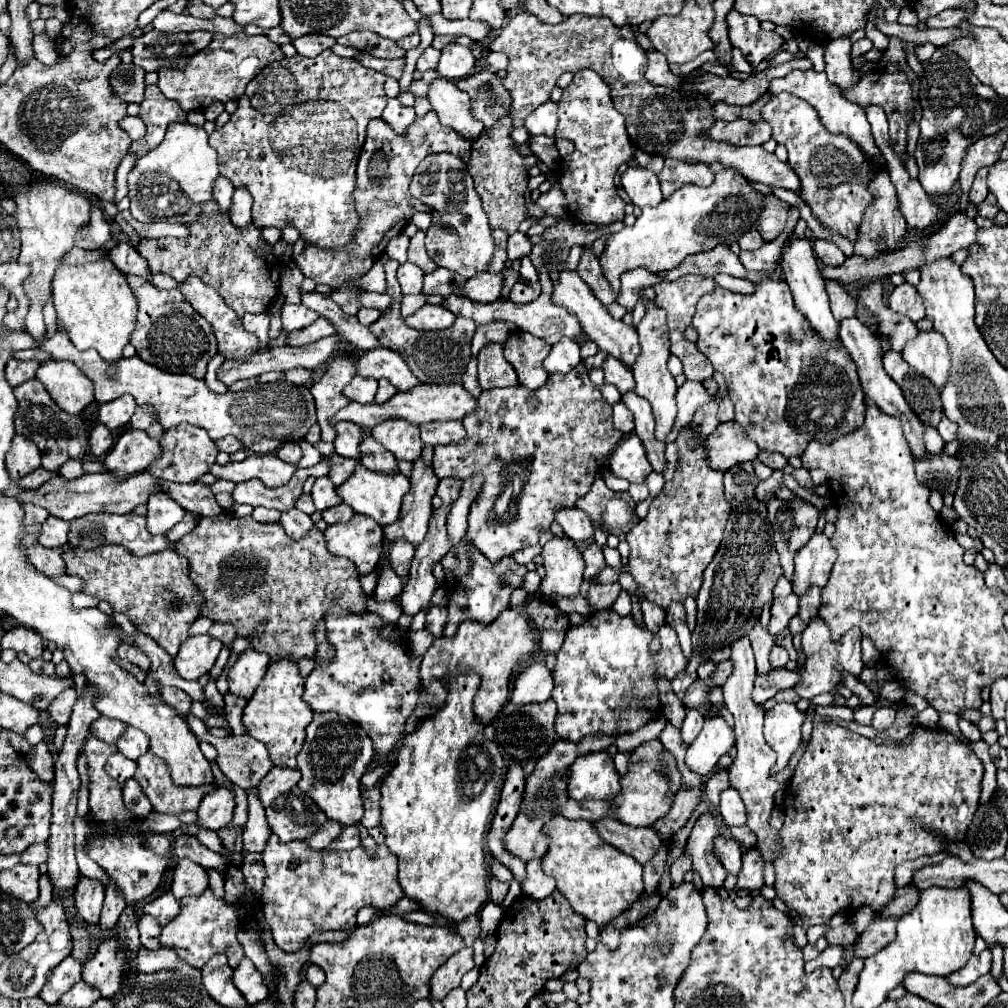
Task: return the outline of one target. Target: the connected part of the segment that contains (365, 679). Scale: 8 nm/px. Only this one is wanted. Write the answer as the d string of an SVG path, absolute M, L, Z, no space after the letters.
M338 606L326 612L326 634L334 644L336 654L332 662L312 670L306 678L302 698L314 712L334 710L358 722L372 738L376 756L386 758L404 738L406 720L418 704L416 686L420 682L420 658L412 658L408 646L404 646L404 650L396 650L390 642L380 642L380 638L372 634L372 626L376 626L376 622L380 622L380 616L372 612L348 614L348 610L340 610Z

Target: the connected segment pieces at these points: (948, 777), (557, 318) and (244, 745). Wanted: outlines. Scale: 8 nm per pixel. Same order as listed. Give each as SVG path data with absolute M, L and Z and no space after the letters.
M810 706L806 710L806 714L812 718L814 722L814 730L812 730L812 740L804 752L804 756L798 762L796 774L790 780L790 796L788 796L788 804L786 804L786 816L790 818L790 822L784 822L780 836L782 836L782 856L774 862L776 868L776 882L774 882L774 890L778 894L778 898L792 910L796 910L802 916L802 924L804 930L808 930L812 924L828 924L830 918L836 912L856 912L864 906L870 906L872 912L882 912L896 896L896 880L894 880L894 870L898 864L906 862L906 860L916 860L920 856L932 856L938 854L942 850L946 850L950 844L954 842L962 842L966 836L966 830L978 810L978 800L980 800L980 782L982 782L982 774L984 774L984 766L980 762L980 758L954 734L942 730L942 728L924 728L924 726L916 726L906 738L902 738L900 746L888 746L888 744L874 744L870 738L864 738L856 732L850 732L838 724L826 722L824 716L816 714L816 706Z
M540 274L540 284L542 284L542 294L530 302L530 304L514 304L512 300L506 300L506 302L492 302L492 304L478 304L478 302L470 302L468 298L460 298L456 294L448 296L446 298L446 306L448 310L452 310L456 316L466 316L466 318L472 318L476 324L488 324L492 320L508 320L508 322L514 322L520 330L524 332L530 332L542 340L546 340L548 344L556 344L560 342L562 338L570 338L574 342L578 342L580 346L586 344L590 338L588 334L582 330L578 318L574 314L570 314L564 306L556 306L552 302L552 292L554 292L554 284L550 280L548 274Z
M188 715L186 721L199 740L210 742L210 744L218 750L218 758L216 758L218 768L222 770L222 774L224 774L234 786L244 788L244 790L250 788L250 786L258 786L260 780L272 770L274 764L272 764L272 760L270 760L268 750L266 750L258 740L254 740L252 736L234 736L234 734L232 734L232 736L228 736L228 738L216 737L208 733L205 724L194 715Z

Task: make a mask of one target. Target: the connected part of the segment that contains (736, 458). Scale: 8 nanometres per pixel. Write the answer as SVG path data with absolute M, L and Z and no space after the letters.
M736 422L718 424L716 432L708 436L708 450L712 468L722 472L732 468L734 464L754 460L758 456L756 442L752 442Z

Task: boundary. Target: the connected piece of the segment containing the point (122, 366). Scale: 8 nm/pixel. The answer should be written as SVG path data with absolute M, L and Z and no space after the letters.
M60 328L52 338L46 338L40 348L56 360L74 362L94 382L96 402L102 404L116 400L122 394L132 394L136 404L152 404L164 430L176 428L178 424L186 422L204 428L216 440L232 434L254 454L274 454L286 442L300 442L306 432L316 424L314 398L304 386L288 386L280 380L272 384L254 384L240 392L228 390L226 394L216 394L206 386L204 380L192 378L190 374L170 374L158 370L138 356L122 358L118 364L118 372L114 376L108 376L108 364L100 358L100 354L96 350L78 352Z

